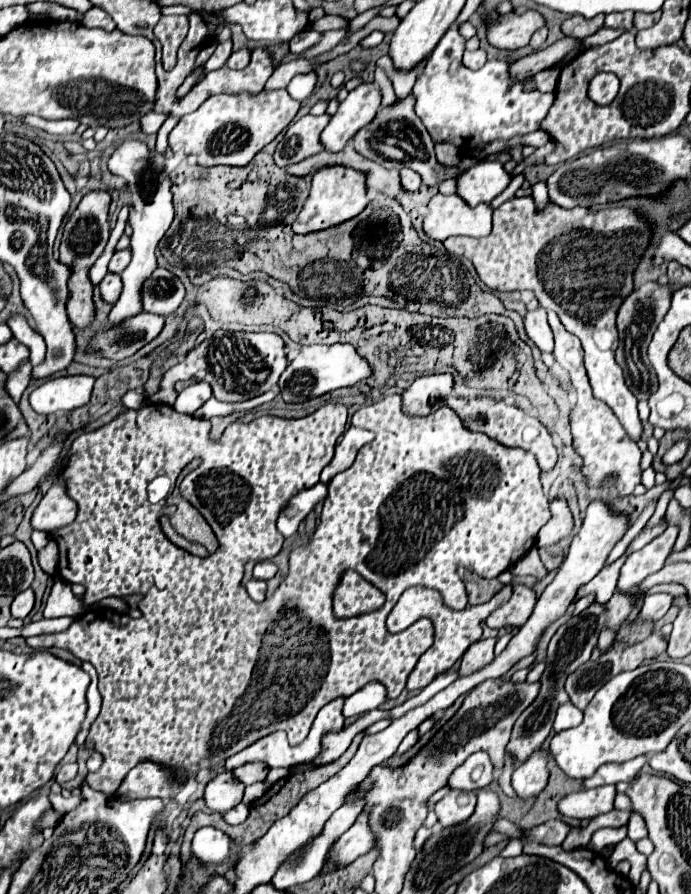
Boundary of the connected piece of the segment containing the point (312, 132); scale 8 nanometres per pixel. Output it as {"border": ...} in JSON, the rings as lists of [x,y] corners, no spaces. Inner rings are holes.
{"border":[[[307,114],[301,120],[293,122],[287,128],[283,140],[275,148],[275,154],[273,154],[275,164],[279,168],[285,168],[285,166],[297,164],[297,162],[321,152],[323,146],[321,146],[319,136],[321,136],[323,128],[327,126],[327,122],[329,122],[327,114],[323,114],[323,116]]]}

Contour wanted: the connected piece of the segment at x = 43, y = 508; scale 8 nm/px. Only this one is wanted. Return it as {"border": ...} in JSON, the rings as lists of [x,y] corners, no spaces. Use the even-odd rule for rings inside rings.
{"border":[[[55,480],[43,500],[39,502],[31,524],[35,530],[51,532],[53,528],[61,528],[73,522],[77,516],[77,504],[67,496],[67,488],[63,486],[63,480]]]}

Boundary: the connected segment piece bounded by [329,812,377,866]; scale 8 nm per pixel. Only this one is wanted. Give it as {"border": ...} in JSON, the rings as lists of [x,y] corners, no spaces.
{"border":[[[361,812],[355,824],[333,844],[329,850],[329,860],[337,860],[337,864],[351,864],[355,858],[367,854],[375,846],[375,834],[369,828],[369,814]]]}

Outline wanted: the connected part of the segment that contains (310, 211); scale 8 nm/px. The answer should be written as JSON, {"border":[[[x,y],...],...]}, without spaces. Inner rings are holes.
{"border":[[[329,166],[321,168],[313,176],[311,184],[311,194],[307,202],[303,204],[299,216],[293,222],[293,232],[297,234],[309,234],[309,232],[319,232],[337,224],[343,224],[345,220],[351,220],[353,216],[361,214],[367,206],[367,196],[365,196],[365,174],[345,168],[345,166]]]}

